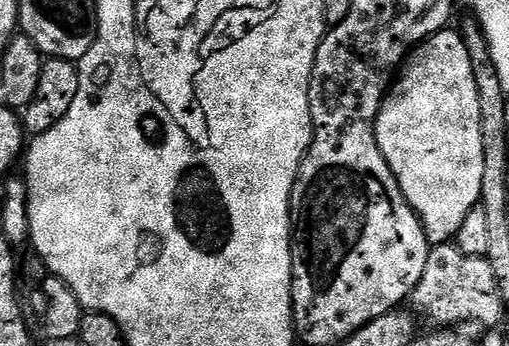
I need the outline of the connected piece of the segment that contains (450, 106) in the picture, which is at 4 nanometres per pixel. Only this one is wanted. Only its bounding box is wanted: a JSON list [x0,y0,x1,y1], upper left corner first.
[374,28,484,246]

